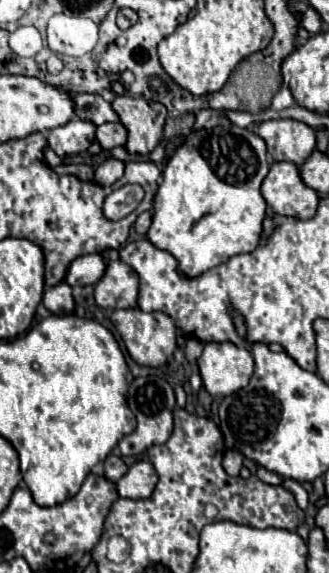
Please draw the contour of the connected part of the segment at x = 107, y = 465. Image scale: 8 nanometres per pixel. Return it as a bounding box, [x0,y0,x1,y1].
[104,454,128,482]

